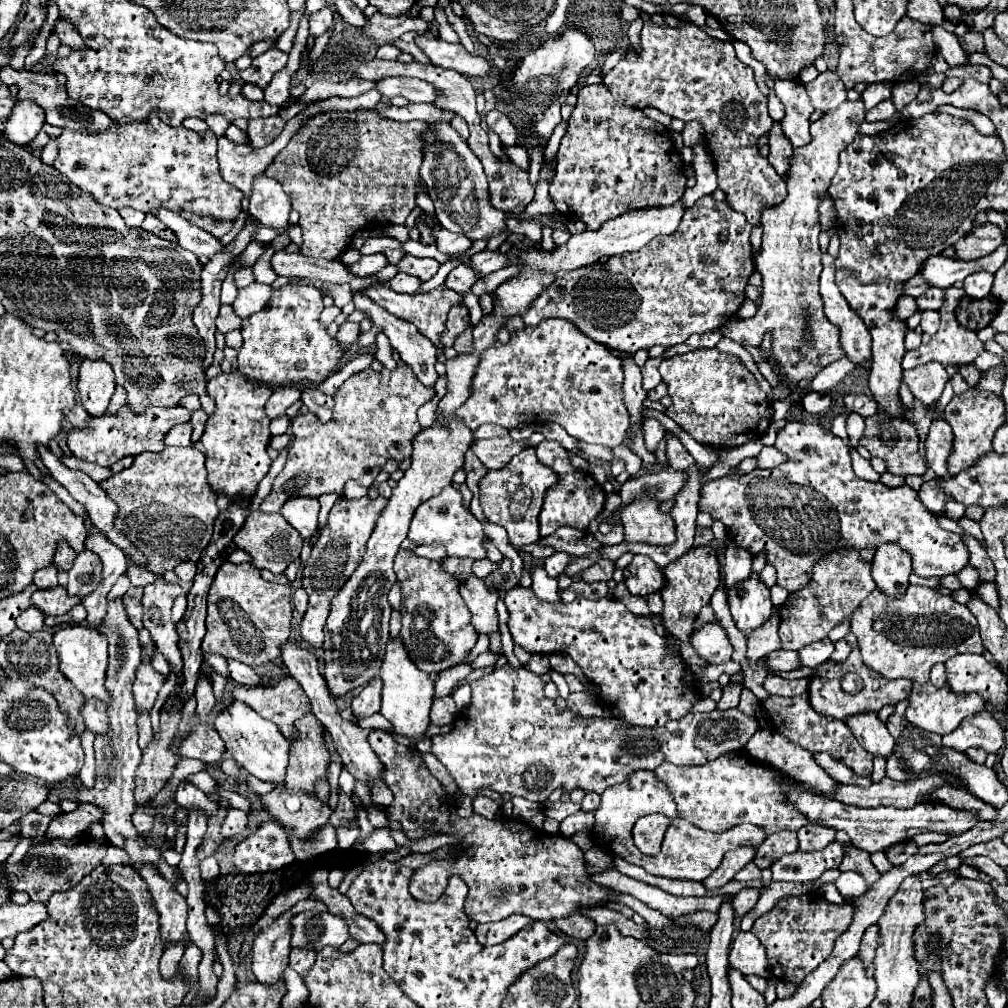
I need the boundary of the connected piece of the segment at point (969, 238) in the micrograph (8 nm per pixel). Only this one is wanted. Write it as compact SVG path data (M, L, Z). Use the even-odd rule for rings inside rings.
M992 222L976 224L972 228L972 232L962 236L962 240L958 240L958 244L954 244L954 250L956 250L954 258L976 260L986 254L992 254L1002 242L1004 242L1004 232L996 224L992 224Z

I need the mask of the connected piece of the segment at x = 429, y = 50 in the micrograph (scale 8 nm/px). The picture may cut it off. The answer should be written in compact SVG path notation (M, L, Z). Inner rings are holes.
M416 36L414 42L426 52L430 62L436 64L436 66L456 70L466 78L486 78L486 76L490 76L492 64L484 56L466 52L466 48L462 44L448 44L440 38L430 40L426 36Z

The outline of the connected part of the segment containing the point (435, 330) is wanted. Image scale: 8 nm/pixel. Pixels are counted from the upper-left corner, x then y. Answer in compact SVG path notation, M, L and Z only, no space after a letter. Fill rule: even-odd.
M368 286L368 288L364 288L362 292L364 292L366 296L370 296L370 298L372 298L376 304L380 304L382 308L386 308L388 312L392 312L394 316L412 322L412 324L414 324L426 338L430 338L440 350L442 350L444 346L438 344L438 338L440 338L440 334L442 334L442 328L444 328L444 322L446 322L446 314L448 314L448 310L450 310L454 304L462 304L462 300L464 300L462 294L458 294L456 290L446 288L446 286L440 286L440 288L436 288L436 290L432 290L432 292L426 292L426 294L398 294L398 292L390 290L388 286L384 286L384 288L382 288L382 286Z

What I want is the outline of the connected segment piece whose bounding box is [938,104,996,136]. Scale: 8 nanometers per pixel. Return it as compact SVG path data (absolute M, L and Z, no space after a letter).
M950 104L940 106L938 110L940 110L940 112L948 112L948 114L956 116L956 118L968 118L968 120L970 120L970 122L976 126L976 130L980 130L980 134L986 134L986 136L996 134L994 124L992 124L992 122L990 122L986 116L982 116L982 114L974 112L974 110L960 110L960 108L954 108L954 106L950 106Z

